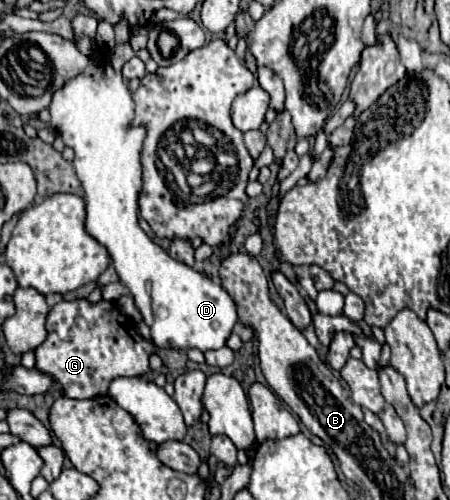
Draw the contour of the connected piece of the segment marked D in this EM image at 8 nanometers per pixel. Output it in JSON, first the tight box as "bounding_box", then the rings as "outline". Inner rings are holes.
{"bounding_box":[48,48,238,352],"outline":[[[98,48],[92,54],[90,70],[54,92],[48,112],[54,132],[76,152],[74,170],[84,188],[86,232],[106,248],[120,282],[132,292],[134,304],[152,332],[152,342],[158,348],[176,350],[198,348],[206,352],[222,348],[238,322],[234,300],[204,274],[170,258],[138,226],[140,152],[146,126],[132,124],[132,92],[124,76],[112,68],[108,50]]]}

